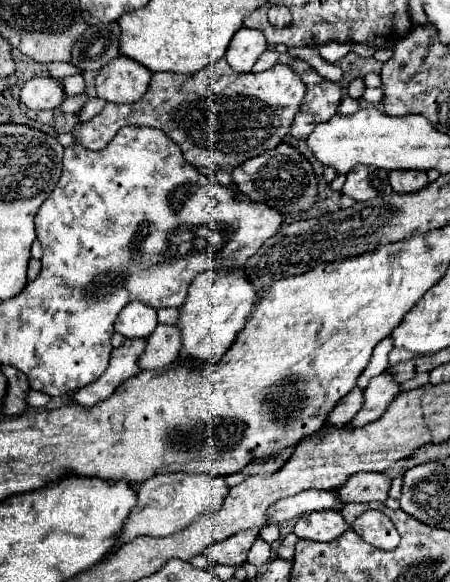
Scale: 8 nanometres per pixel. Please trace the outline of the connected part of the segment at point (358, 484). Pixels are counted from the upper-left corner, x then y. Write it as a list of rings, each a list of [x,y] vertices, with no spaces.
[[[362,472],[350,476],[346,486],[338,488],[338,494],[342,494],[342,502],[384,502],[388,498],[390,482],[392,480],[382,472]]]

